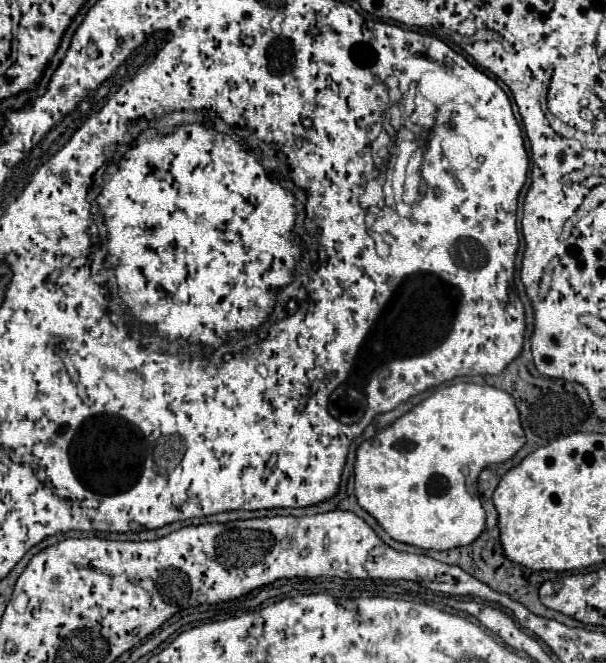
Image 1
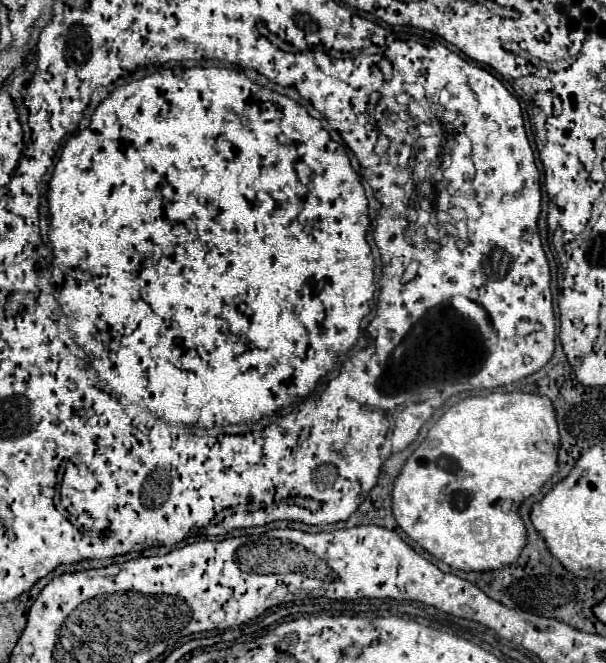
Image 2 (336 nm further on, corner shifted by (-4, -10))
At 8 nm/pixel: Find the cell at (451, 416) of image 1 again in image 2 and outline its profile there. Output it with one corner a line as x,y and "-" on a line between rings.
512,388
504,389
504,392
490,392
490,394
482,394
482,396
468,396
460,402
456,402
454,406
450,406
446,410
446,414
430,428
426,440
418,446
418,450
414,450
414,454
408,458
408,462
404,464
400,476
396,478
394,484
394,492
392,492
392,512
396,516
398,526
424,550
428,550
432,556
436,556
438,560
442,560
444,564
464,570
464,572
484,572
484,570
498,570
504,568
512,562
518,560
520,552
526,546
526,524
518,514
518,506
534,496
540,494
542,486
558,472
558,448
560,448
560,432
558,432
558,422
556,422
556,410
552,406
552,400
548,396
538,396
538,394
526,394
526,392

